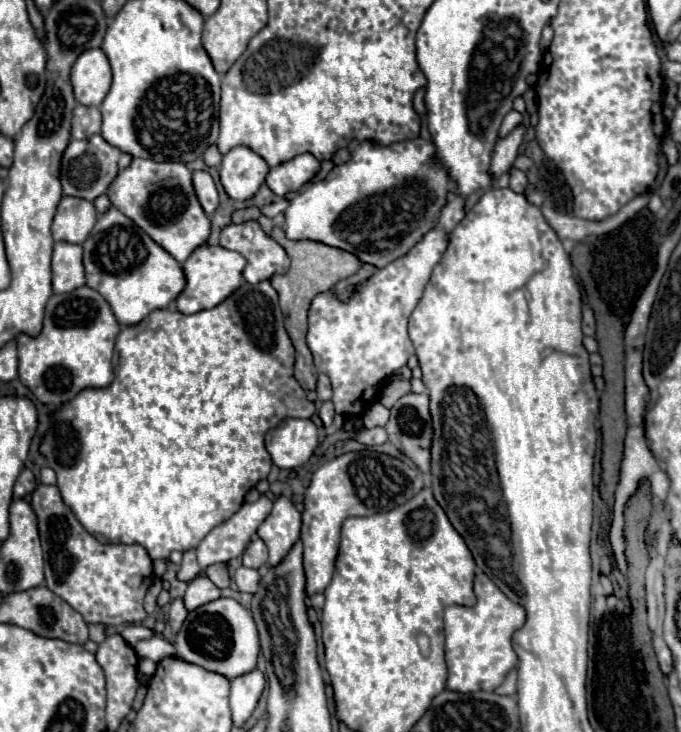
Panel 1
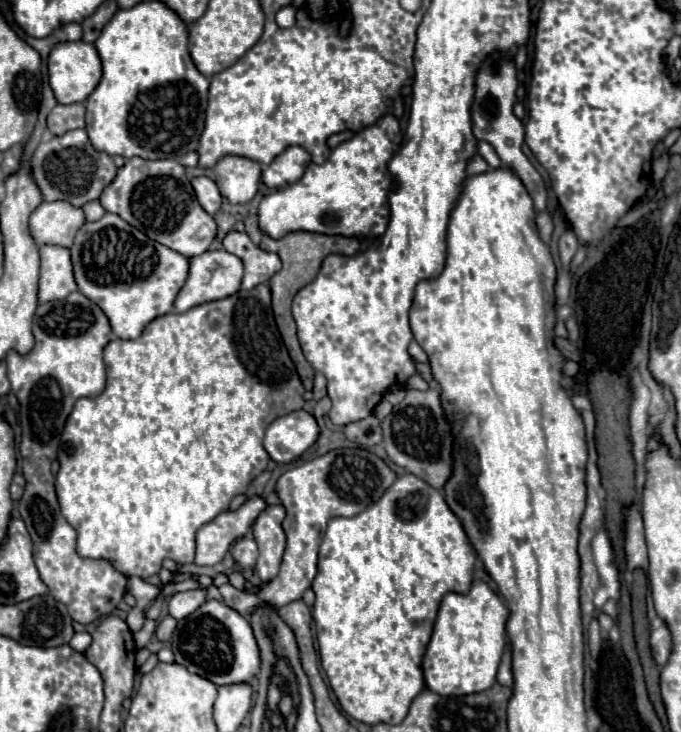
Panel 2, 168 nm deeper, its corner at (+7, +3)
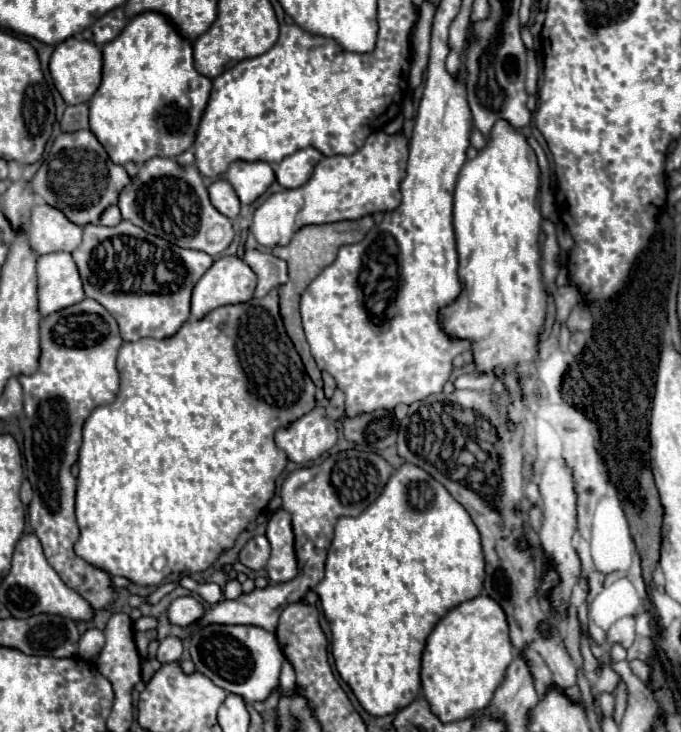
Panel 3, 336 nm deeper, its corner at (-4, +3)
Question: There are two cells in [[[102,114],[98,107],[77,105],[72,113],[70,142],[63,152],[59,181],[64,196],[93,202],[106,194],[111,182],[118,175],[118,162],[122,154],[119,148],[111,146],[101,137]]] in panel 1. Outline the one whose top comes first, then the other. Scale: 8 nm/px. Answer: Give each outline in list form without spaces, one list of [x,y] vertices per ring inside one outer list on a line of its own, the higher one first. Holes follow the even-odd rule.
[[[77,105],[72,113],[70,137],[82,140],[100,133],[101,123],[98,107]]]
[[[101,133],[82,140],[71,138],[63,152],[60,164],[59,181],[61,181],[63,195],[93,202],[99,196],[106,194],[111,182],[118,175],[118,162],[121,154],[121,150],[108,144],[101,137]]]

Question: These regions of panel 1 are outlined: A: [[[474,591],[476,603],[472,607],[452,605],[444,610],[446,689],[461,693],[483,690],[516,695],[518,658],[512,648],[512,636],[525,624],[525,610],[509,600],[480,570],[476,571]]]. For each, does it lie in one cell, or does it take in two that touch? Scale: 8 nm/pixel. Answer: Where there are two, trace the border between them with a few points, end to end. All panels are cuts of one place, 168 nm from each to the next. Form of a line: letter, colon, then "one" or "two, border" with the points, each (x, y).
A: two, border (516, 668), (512, 668), (493, 690)

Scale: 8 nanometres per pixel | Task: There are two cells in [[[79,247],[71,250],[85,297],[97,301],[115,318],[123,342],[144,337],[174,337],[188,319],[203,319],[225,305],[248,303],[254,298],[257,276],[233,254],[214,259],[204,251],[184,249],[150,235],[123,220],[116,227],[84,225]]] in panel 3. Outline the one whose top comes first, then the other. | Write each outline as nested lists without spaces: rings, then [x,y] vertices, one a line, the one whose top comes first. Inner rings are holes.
[[[123,220],[116,227],[84,225],[79,247],[71,250],[85,297],[97,301],[115,318],[123,342],[144,337],[169,339],[190,319],[192,291],[214,258],[150,235]]]
[[[230,254],[231,257],[227,257],[228,255],[218,256],[214,260],[213,265],[211,265],[211,268],[196,283],[192,291],[190,318],[203,319],[203,317],[218,307],[248,303],[250,299],[254,298],[258,281],[257,276],[253,273],[253,269],[242,258],[233,254]]]

